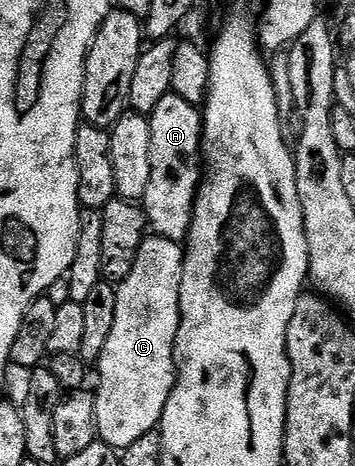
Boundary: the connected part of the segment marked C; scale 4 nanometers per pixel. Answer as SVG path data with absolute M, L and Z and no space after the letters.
M151 234L138 246L132 273L128 273L128 277L117 284L112 333L108 333L108 345L104 345L104 353L100 353L96 364L98 391L94 401L98 439L115 449L132 445L132 441L144 437L144 433L155 430L161 424L168 397L174 388L174 342L180 322L183 254L182 243L173 243Z

